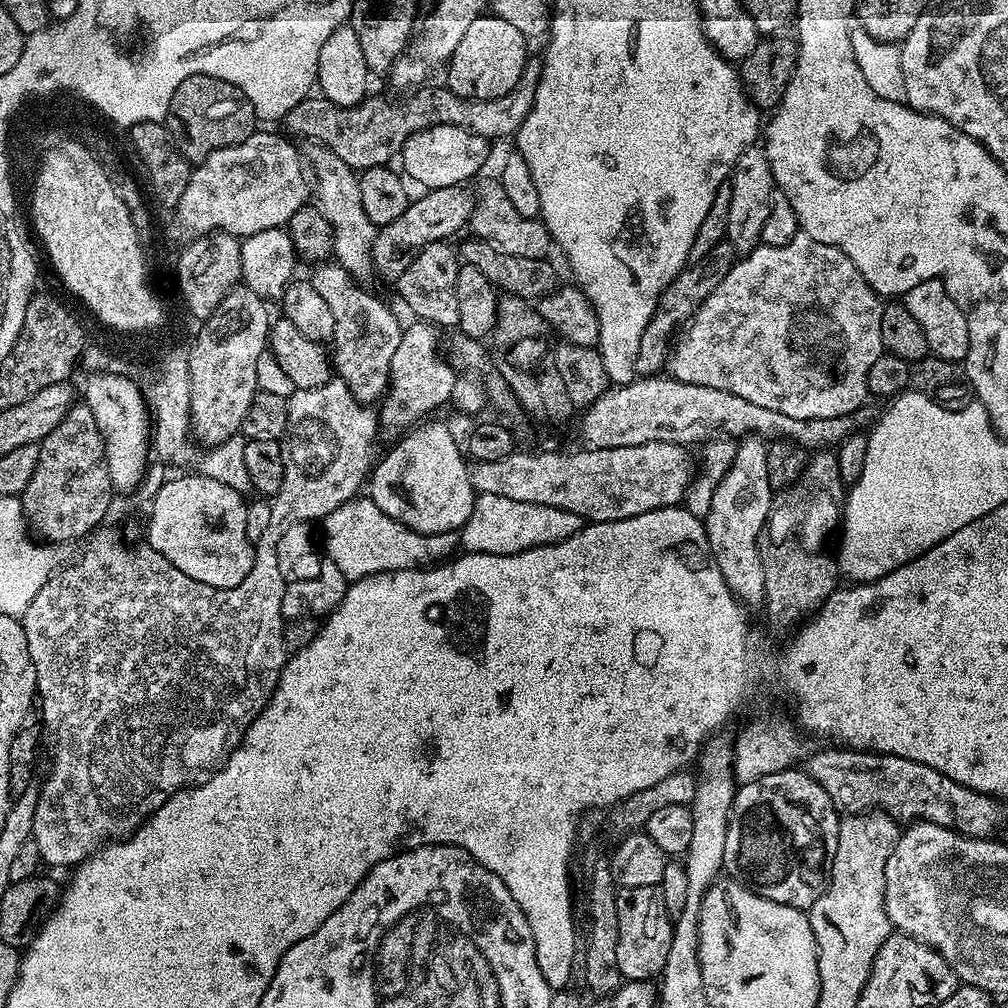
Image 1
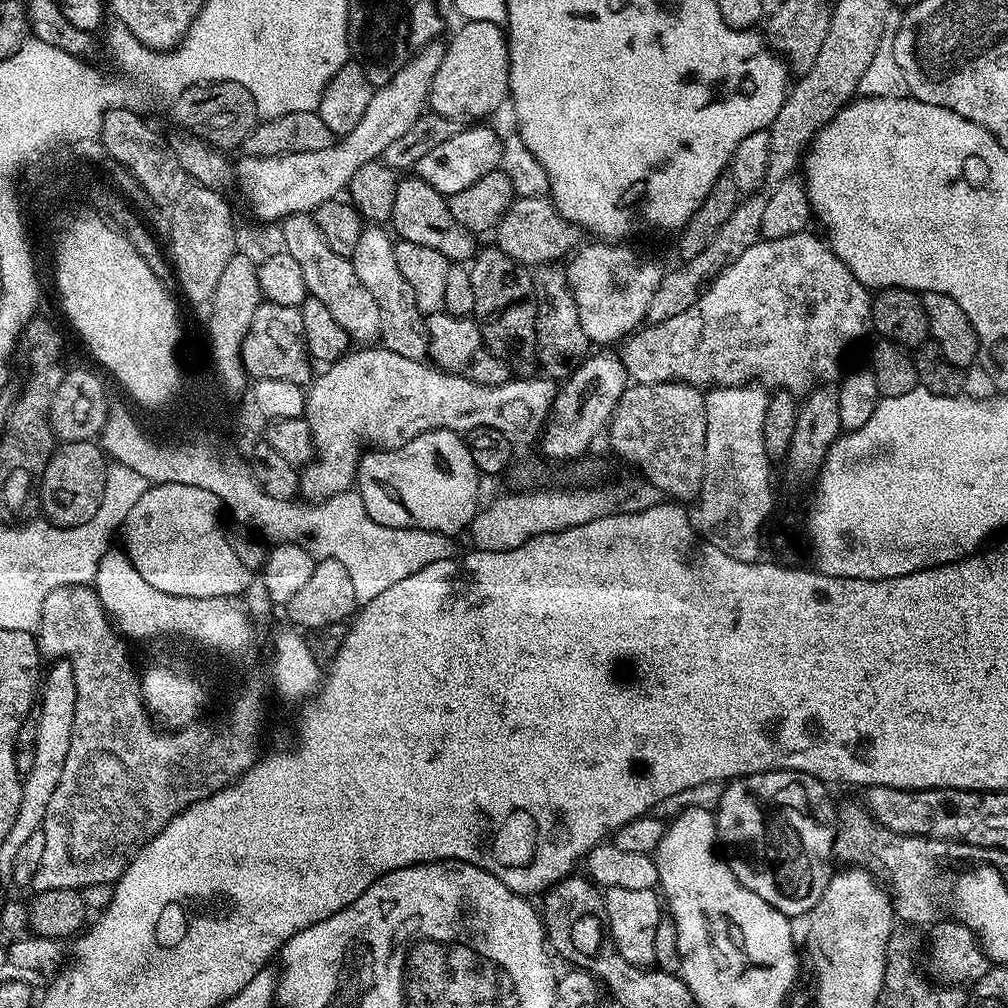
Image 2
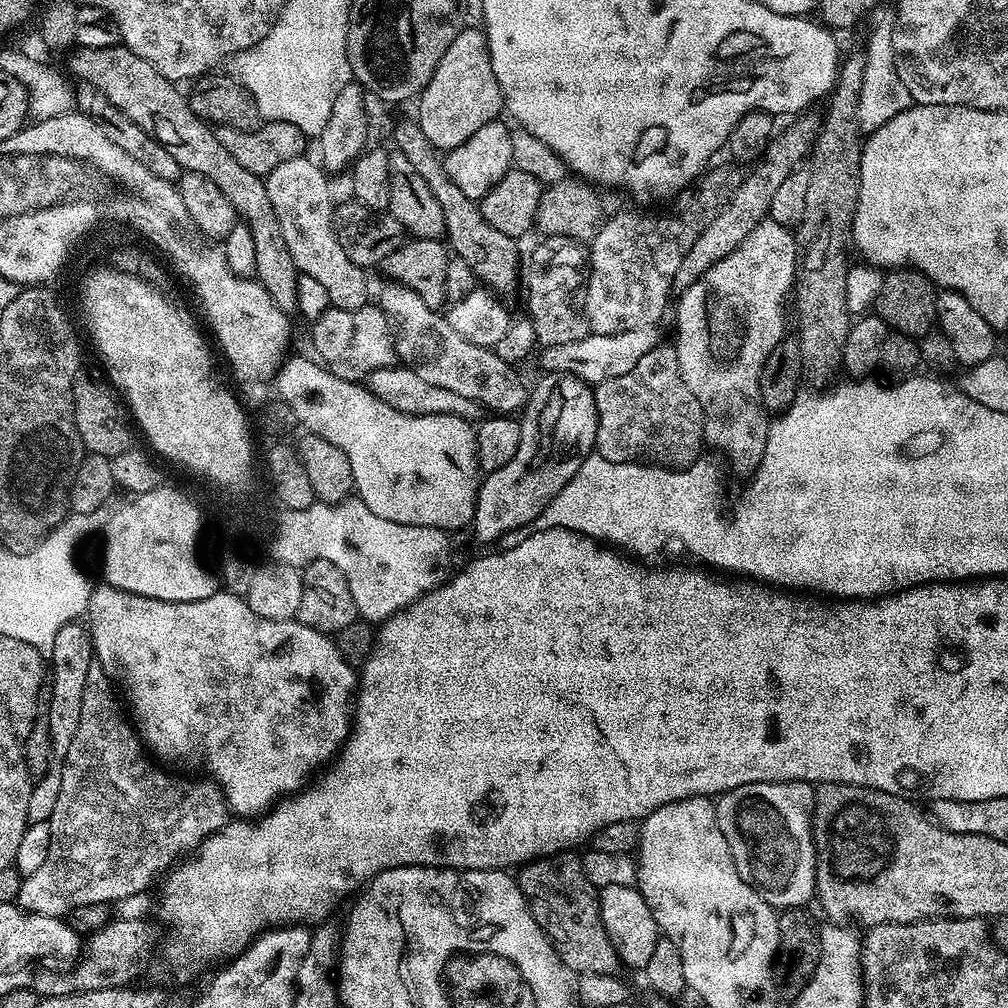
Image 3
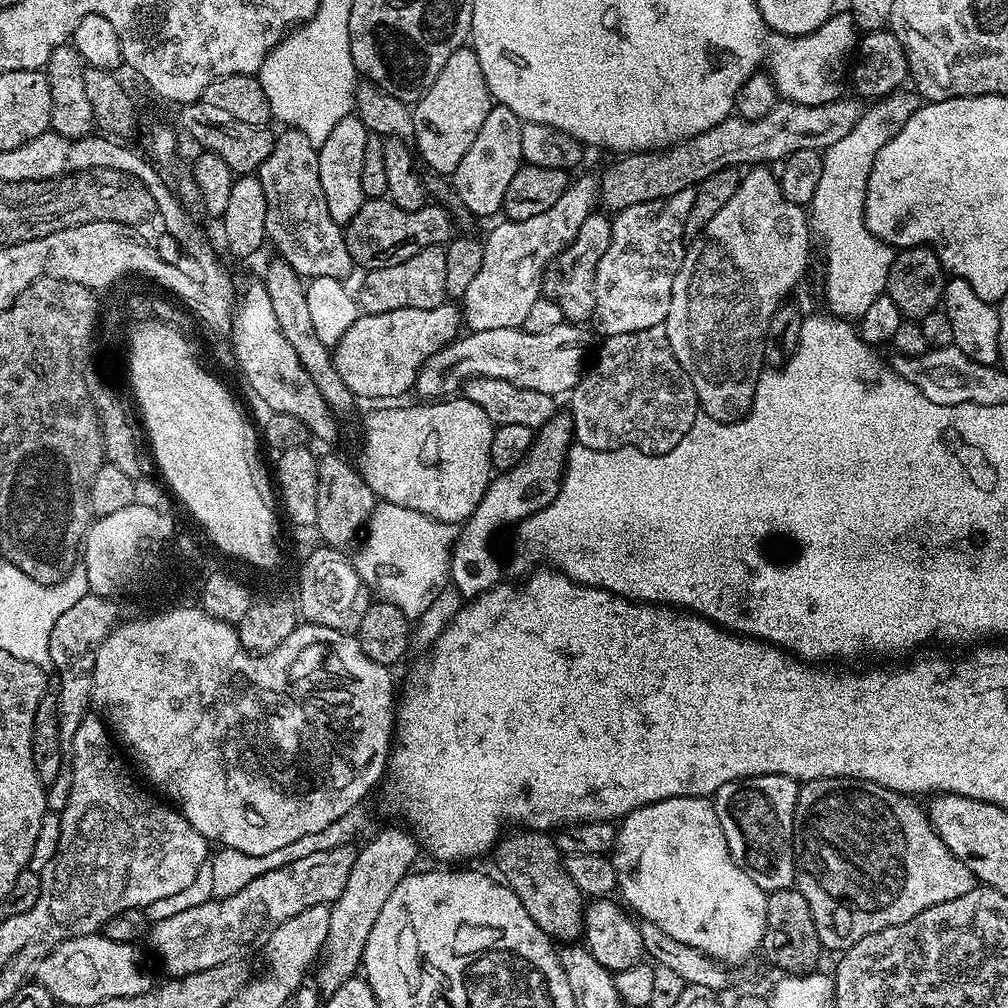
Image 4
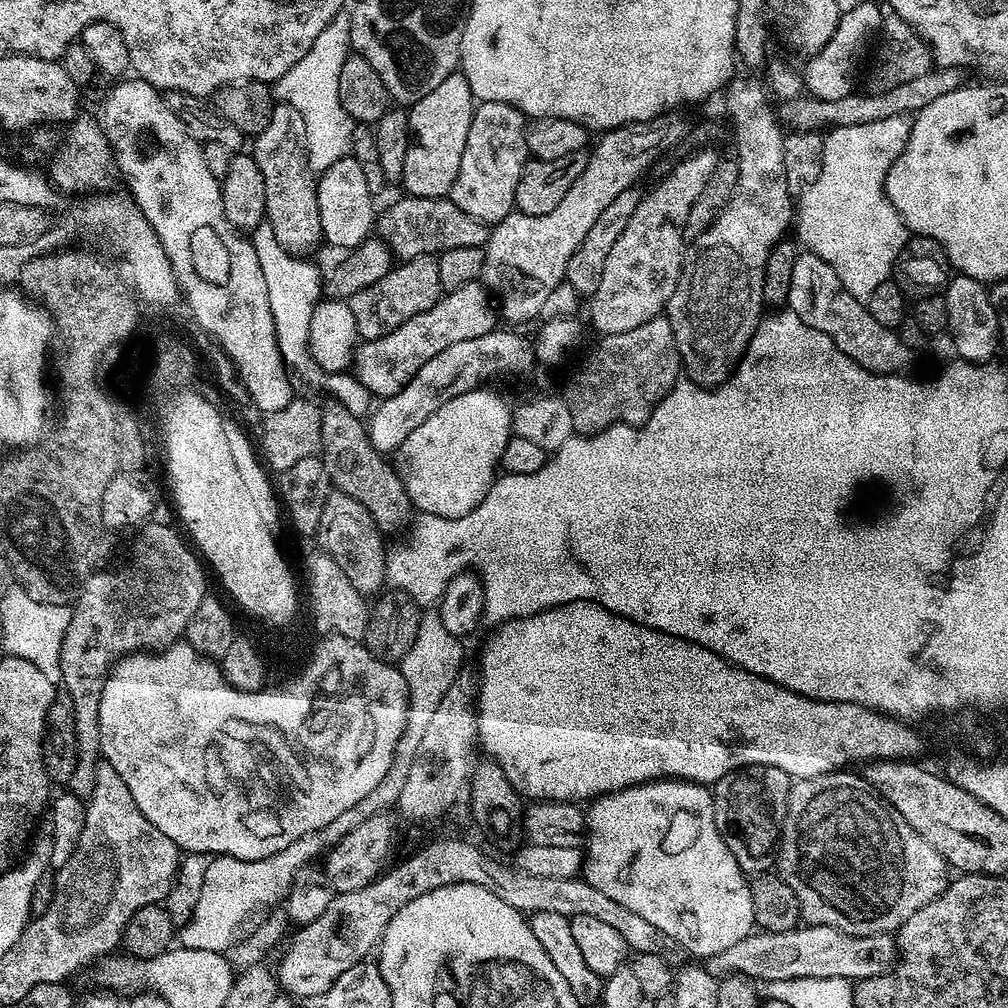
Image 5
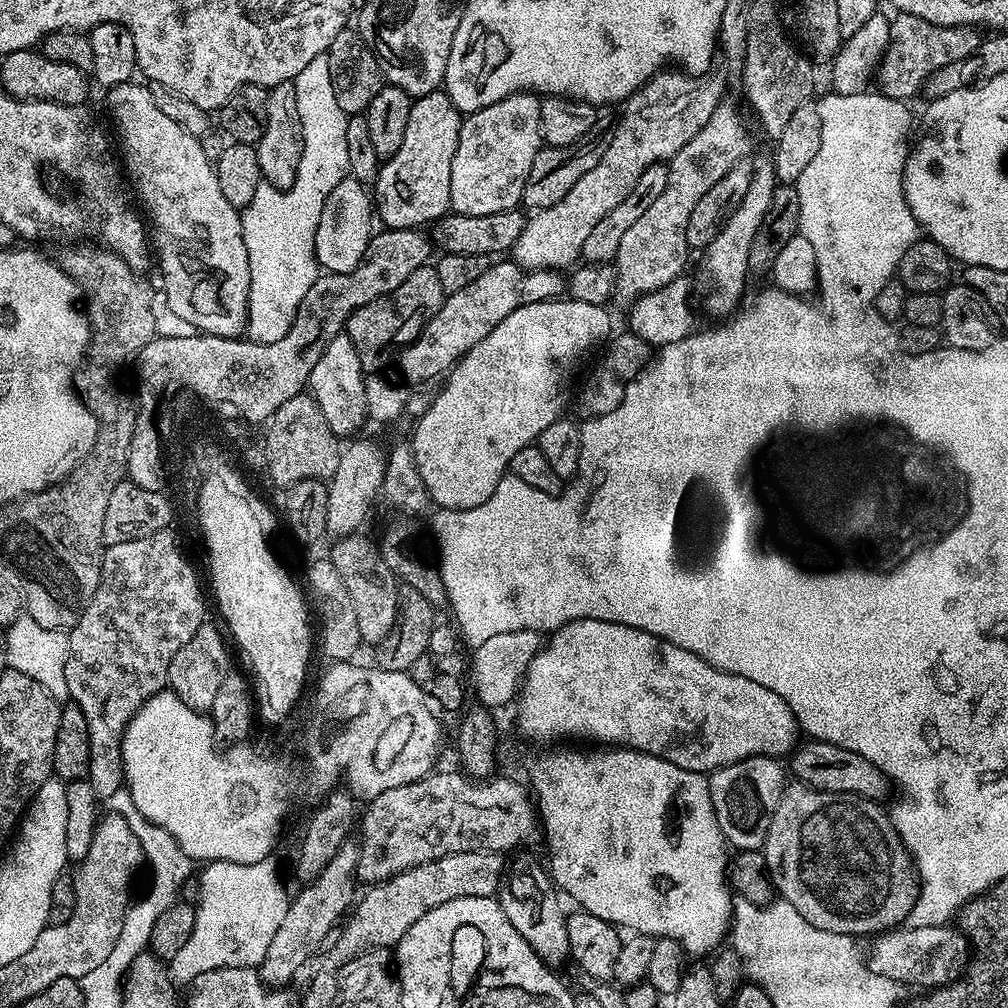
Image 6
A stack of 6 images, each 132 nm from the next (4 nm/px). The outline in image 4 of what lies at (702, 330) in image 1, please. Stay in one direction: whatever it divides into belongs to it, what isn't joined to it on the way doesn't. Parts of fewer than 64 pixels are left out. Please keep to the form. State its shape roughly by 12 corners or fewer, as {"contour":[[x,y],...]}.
{"contour":[[567,322],[469,331],[423,364],[432,402],[481,376],[563,397],[588,336]]}

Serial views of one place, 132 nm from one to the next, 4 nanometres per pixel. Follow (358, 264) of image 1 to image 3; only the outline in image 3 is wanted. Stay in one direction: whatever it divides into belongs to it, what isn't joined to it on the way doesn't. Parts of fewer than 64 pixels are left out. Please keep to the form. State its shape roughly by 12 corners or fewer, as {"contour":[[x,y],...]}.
{"contour":[[384,282],[399,363],[492,414],[528,403],[513,365]]}

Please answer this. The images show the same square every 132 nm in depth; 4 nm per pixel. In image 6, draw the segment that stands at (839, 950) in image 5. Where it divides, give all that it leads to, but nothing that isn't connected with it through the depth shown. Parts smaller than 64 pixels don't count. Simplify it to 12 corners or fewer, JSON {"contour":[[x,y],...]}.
{"contour":[[956,926],[875,937],[870,967],[916,990],[959,980],[970,945]]}

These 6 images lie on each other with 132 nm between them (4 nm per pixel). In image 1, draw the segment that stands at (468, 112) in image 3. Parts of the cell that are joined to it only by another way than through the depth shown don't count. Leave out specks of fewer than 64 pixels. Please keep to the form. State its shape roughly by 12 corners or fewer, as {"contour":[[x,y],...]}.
{"contour":[[495,14],[474,18],[446,65],[462,98],[510,94],[530,40]]}

